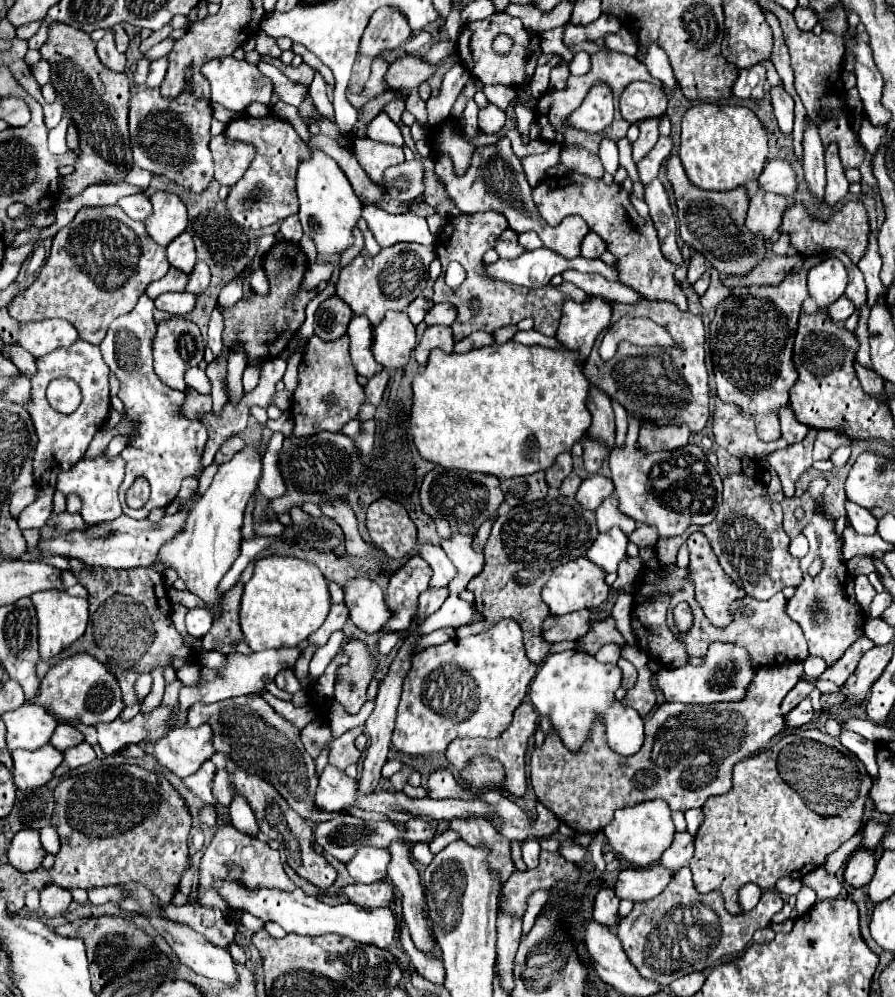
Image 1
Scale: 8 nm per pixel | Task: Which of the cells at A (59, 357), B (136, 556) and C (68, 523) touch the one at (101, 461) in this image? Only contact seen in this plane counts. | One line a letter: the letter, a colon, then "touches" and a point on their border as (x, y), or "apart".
A: touches (66, 471)
B: touches (105, 520)
C: touches (83, 519)

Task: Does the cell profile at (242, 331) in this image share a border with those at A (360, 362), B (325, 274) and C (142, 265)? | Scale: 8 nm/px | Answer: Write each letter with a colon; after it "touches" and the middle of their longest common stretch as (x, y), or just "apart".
A: apart
B: touches (302, 281)
C: apart

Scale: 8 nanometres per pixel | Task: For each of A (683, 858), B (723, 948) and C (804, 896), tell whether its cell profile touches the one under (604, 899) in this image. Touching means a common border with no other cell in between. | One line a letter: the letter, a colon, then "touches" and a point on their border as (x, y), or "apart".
A: apart
B: touches (619, 923)
C: apart

